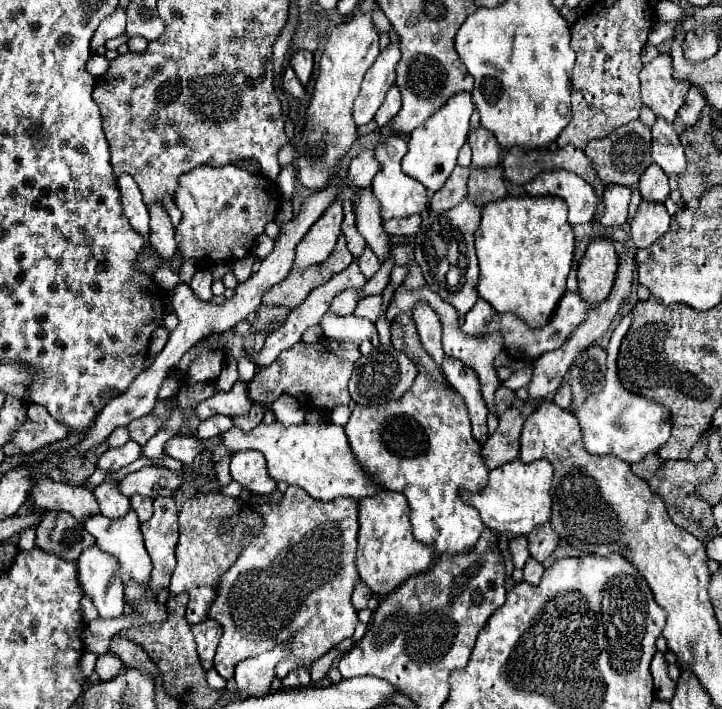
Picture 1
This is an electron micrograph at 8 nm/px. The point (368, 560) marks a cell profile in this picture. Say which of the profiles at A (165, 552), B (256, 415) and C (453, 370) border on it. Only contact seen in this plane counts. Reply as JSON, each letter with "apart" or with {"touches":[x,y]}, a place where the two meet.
{"A":"apart","B":"apart","C":"apart"}

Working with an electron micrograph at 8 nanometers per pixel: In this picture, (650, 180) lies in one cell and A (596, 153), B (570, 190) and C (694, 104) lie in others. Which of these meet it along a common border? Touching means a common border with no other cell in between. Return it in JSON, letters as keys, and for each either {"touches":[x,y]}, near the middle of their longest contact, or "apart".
{"A":{"touches":[643,172]},"B":"apart","C":"apart"}

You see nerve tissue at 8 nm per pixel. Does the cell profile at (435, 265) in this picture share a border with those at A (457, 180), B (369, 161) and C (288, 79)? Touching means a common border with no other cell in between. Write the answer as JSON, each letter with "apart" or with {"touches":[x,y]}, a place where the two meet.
{"A":{"touches":[447,210]},"B":"apart","C":"apart"}

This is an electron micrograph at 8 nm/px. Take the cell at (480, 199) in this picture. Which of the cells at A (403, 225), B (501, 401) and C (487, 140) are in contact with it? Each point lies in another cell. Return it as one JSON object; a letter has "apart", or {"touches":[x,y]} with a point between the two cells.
{"A":"apart","B":"apart","C":{"touches":[485,167]}}

